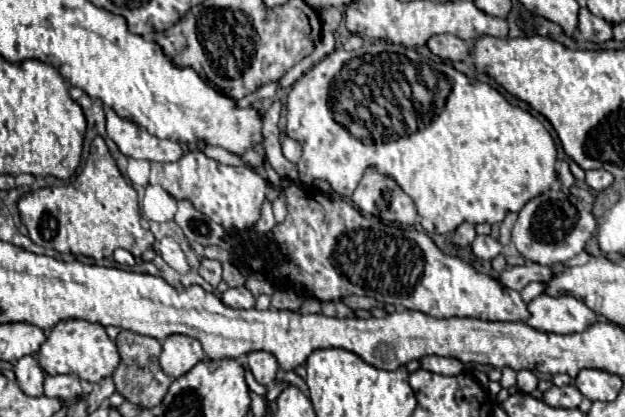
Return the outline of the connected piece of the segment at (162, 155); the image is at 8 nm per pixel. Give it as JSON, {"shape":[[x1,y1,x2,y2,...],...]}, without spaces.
{"shape":[[111,108,107,110,107,136,129,158,155,160,155,162,177,162,183,156,183,150,177,142,161,140,149,134,145,128,119,118]]}

